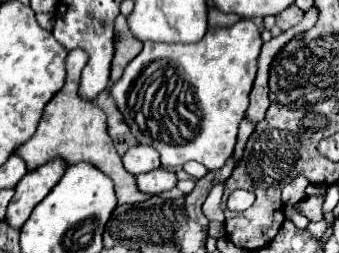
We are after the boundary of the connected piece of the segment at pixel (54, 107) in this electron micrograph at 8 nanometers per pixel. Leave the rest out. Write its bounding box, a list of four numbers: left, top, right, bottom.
[16,48,152,204]

